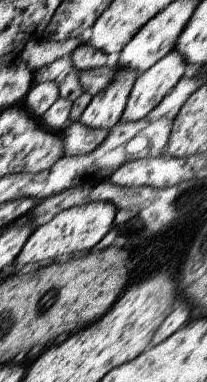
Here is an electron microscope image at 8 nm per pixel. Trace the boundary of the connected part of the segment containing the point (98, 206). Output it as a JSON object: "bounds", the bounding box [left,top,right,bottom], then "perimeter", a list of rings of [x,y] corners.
{"bounds":[16,201,117,269],"perimeter":[[[95,201],[81,206],[62,210],[48,223],[36,227],[26,240],[22,251],[17,255],[16,268],[20,269],[28,263],[49,263],[51,259],[71,257],[78,251],[90,251],[100,240],[113,229],[117,207],[110,201]]]}

